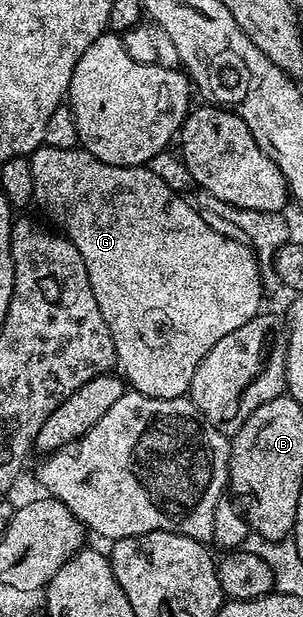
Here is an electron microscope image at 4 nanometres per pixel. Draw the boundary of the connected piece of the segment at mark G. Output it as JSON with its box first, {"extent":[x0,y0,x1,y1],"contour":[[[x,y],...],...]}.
{"extent":[28,146,264,400],"contour":[[[41,146],[32,151],[28,157],[30,162],[30,174],[34,174],[34,194],[32,199],[35,207],[40,207],[48,216],[56,219],[55,227],[63,235],[68,237],[68,241],[82,254],[82,262],[86,262],[86,274],[90,278],[90,290],[94,290],[94,302],[98,302],[98,310],[102,310],[102,322],[106,322],[106,330],[110,330],[110,338],[114,342],[116,351],[116,362],[127,387],[133,392],[141,392],[150,398],[162,398],[163,400],[173,400],[179,396],[187,397],[192,387],[194,370],[202,362],[204,355],[226,334],[234,334],[238,326],[246,326],[250,318],[261,315],[260,303],[264,300],[264,284],[260,281],[260,265],[256,253],[243,239],[235,235],[223,236],[216,228],[211,228],[207,224],[205,213],[200,208],[189,205],[179,191],[171,188],[164,176],[159,171],[151,172],[153,169],[148,166],[131,168],[130,166],[110,166],[94,154],[85,152],[83,148],[50,148]]]}

